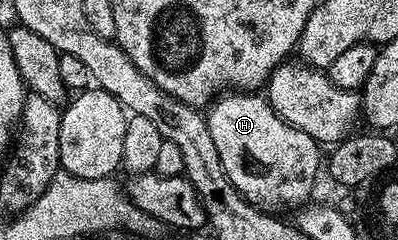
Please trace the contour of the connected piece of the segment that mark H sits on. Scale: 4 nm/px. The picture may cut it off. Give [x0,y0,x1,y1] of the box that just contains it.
[206,90,322,210]

